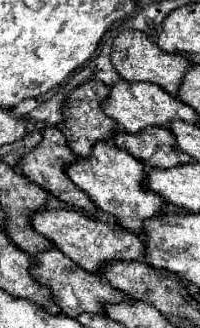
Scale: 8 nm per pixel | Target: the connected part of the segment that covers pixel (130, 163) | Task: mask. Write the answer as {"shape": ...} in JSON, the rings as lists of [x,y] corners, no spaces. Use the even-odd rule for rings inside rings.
{"shape":[[[97,142],[93,146],[93,154],[89,158],[81,158],[79,162],[71,164],[67,168],[67,174],[81,190],[85,190],[89,194],[89,198],[103,212],[113,214],[125,230],[139,234],[139,236],[143,230],[143,222],[147,218],[159,216],[163,206],[167,204],[157,192],[153,192],[145,186],[147,174],[145,174],[143,164],[139,160],[135,160],[129,152],[113,146],[111,142]]]}

